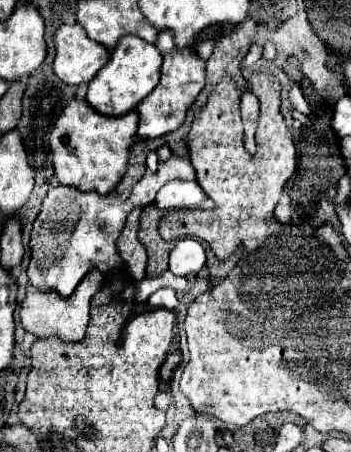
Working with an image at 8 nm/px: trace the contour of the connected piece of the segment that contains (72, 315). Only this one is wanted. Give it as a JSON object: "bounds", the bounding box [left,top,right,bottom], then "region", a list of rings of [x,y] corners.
{"bounds":[20,269,104,341],"region":[[[92,269],[80,281],[76,291],[66,299],[58,297],[58,293],[42,293],[40,289],[34,289],[32,285],[28,285],[26,299],[20,303],[20,321],[22,321],[24,329],[34,333],[36,337],[58,335],[62,341],[80,341],[86,333],[88,319],[90,319],[90,299],[100,289],[102,281],[104,281],[104,275],[98,269]]]}

